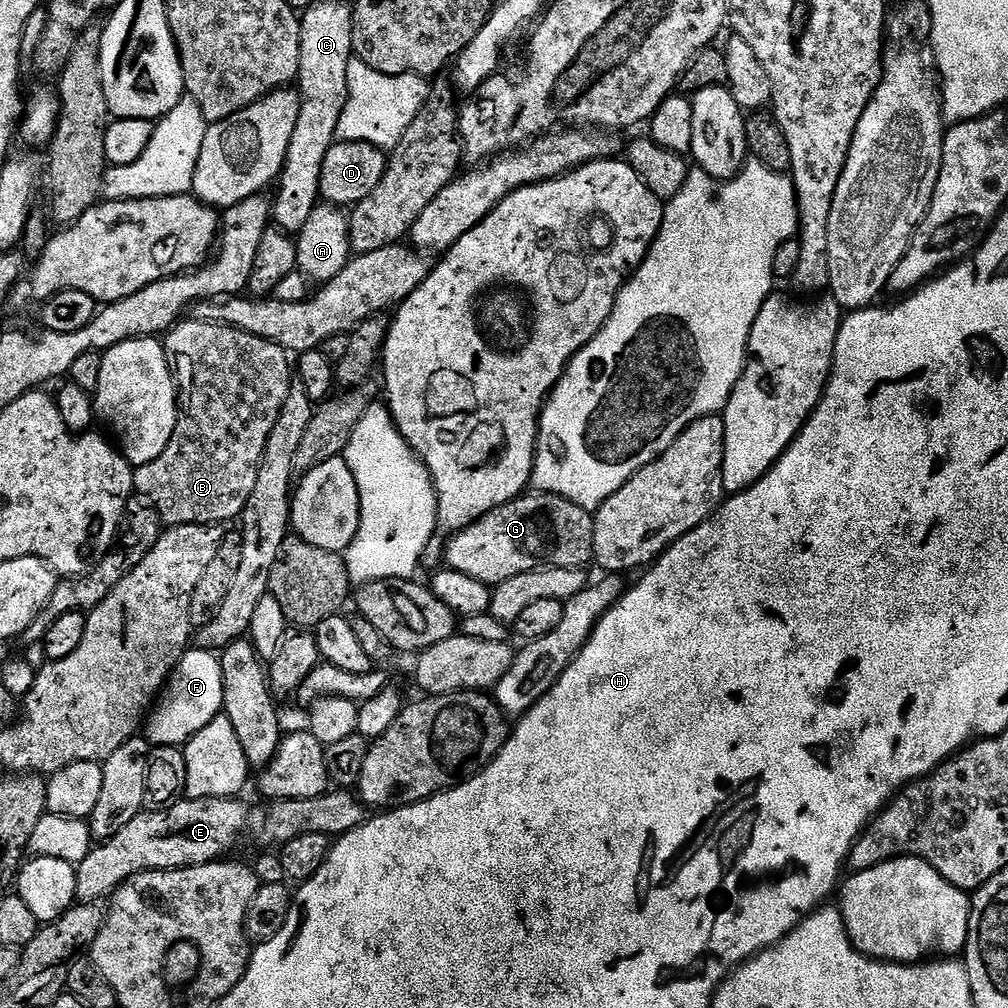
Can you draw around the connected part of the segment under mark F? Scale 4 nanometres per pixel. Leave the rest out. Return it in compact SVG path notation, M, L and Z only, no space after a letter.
M193 647L178 662L149 712L146 739L152 746L183 746L194 734L198 734L198 730L202 730L214 717L221 715L223 707L224 687L219 655L213 654L207 648Z

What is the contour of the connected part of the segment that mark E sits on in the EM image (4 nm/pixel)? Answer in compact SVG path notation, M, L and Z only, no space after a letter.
M202 798L201 800L179 800L170 810L140 812L134 822L130 822L114 838L97 843L92 851L86 854L81 864L76 865L76 898L82 904L94 904L111 897L120 885L139 872L164 872L168 868L193 868L199 864L210 864L219 861L236 844L236 839L248 828L248 808L243 799Z

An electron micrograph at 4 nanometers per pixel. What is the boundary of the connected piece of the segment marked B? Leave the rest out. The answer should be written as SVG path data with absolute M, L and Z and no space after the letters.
M191 318L181 319L166 333L162 343L182 397L182 411L170 446L166 446L154 462L146 462L135 469L135 491L158 510L165 525L227 525L227 520L244 515L254 482L258 482L258 466L266 442L270 442L270 430L274 430L274 422L278 422L278 414L282 414L282 406L286 406L286 398L294 383L289 353L254 334Z

